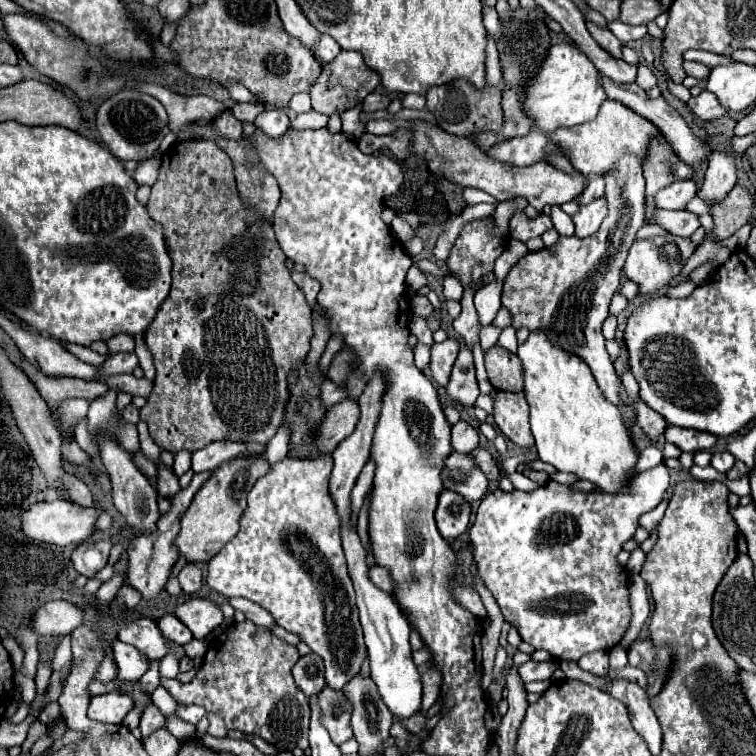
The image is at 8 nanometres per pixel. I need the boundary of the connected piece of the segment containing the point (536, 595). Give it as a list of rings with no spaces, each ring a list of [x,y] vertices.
[[[664,463],[642,471],[640,475],[636,475],[636,479],[632,479],[630,483],[630,495],[628,493],[616,493],[616,495],[608,495],[608,493],[584,493],[584,491],[570,491],[566,485],[558,485],[558,483],[548,483],[544,487],[538,487],[532,493],[524,493],[524,491],[512,491],[512,493],[504,493],[500,489],[488,493],[476,513],[476,521],[470,527],[470,545],[474,549],[474,559],[478,565],[478,573],[484,581],[484,585],[492,591],[492,595],[496,597],[504,617],[512,623],[512,627],[518,629],[518,633],[522,635],[522,639],[530,645],[534,645],[536,649],[546,649],[554,659],[572,659],[578,661],[582,655],[598,651],[598,649],[612,649],[614,645],[618,645],[628,629],[628,621],[630,621],[630,601],[628,601],[628,573],[624,571],[624,567],[618,565],[616,555],[622,551],[622,543],[626,543],[628,539],[632,539],[634,531],[638,529],[638,517],[642,513],[652,511],[664,497],[664,493],[670,487],[670,475],[668,475],[668,467]]]

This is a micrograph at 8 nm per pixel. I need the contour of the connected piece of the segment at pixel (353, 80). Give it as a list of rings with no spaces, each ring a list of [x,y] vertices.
[[[340,51],[338,57],[322,67],[322,73],[312,83],[308,95],[312,101],[312,109],[324,113],[324,115],[342,115],[346,109],[356,107],[360,101],[366,99],[368,93],[372,93],[380,85],[380,77],[376,71],[364,65],[364,59],[358,51]]]

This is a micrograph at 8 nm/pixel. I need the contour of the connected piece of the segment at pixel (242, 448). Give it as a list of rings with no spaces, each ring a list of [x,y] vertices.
[[[214,441],[208,447],[194,451],[192,453],[192,469],[194,473],[202,473],[202,471],[212,471],[216,469],[222,461],[234,459],[240,453],[246,453],[248,443],[238,443],[238,441]]]

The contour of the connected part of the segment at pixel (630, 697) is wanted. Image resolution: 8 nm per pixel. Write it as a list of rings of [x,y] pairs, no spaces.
[[[606,679],[602,689],[626,705],[630,721],[634,729],[642,735],[642,739],[648,743],[650,753],[660,755],[662,731],[650,707],[650,701],[646,699],[646,691],[638,683],[632,683],[626,679]]]

